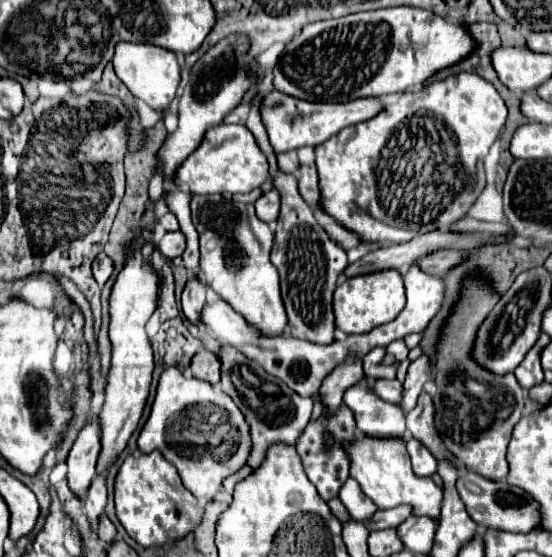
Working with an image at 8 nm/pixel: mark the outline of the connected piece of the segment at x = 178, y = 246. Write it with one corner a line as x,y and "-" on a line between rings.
174,231
174,233
166,233
162,237
162,241
158,243
158,249
162,251
164,257
168,259
174,259
174,257
180,257
184,253
184,233
182,231

